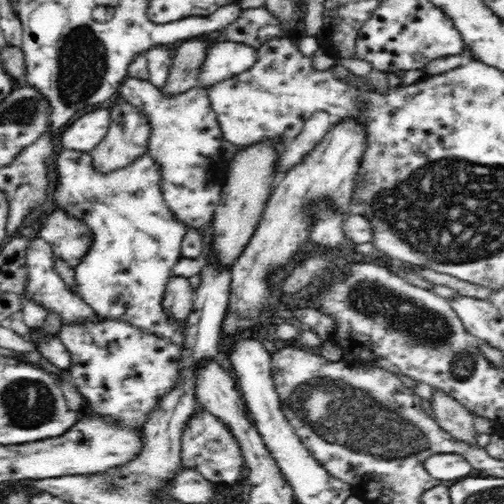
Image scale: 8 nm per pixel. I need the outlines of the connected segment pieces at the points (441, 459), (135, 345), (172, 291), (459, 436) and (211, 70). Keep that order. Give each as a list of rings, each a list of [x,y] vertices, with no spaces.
[[[436,454],[430,456],[424,468],[438,481],[451,483],[475,475],[475,472],[462,454]]]
[[[106,317],[85,323],[64,323],[58,336],[71,356],[71,365],[68,369],[71,381],[82,394],[86,405],[90,406],[93,415],[132,426],[141,430],[143,434],[144,424],[150,412],[161,396],[165,395],[179,379],[181,348],[156,333],[143,331],[130,323]]]
[[[171,276],[165,286],[162,306],[165,315],[178,324],[185,324],[194,304],[195,290],[187,278]]]
[[[432,388],[432,398],[426,404],[445,432],[458,441],[477,445],[479,433],[475,428],[475,416],[465,406],[437,388]]]
[[[218,40],[214,42],[202,64],[199,75],[199,87],[207,89],[232,76],[241,74],[254,67],[258,60],[258,51],[244,43]]]

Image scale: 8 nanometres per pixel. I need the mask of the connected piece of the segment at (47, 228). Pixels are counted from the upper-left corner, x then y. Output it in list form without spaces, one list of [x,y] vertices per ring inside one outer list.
[[[54,211],[39,229],[38,236],[50,243],[55,256],[74,268],[89,251],[93,234],[82,221]]]

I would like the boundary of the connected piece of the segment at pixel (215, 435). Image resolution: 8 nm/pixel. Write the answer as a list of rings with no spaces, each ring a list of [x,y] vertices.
[[[201,405],[196,406],[196,413],[188,420],[181,439],[181,467],[194,469],[200,472],[209,482],[217,485],[234,486],[242,474],[242,450],[235,440],[234,434],[223,424],[218,417],[214,417]]]

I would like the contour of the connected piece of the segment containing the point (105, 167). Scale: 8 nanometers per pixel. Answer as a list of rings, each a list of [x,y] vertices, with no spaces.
[[[126,101],[116,104],[109,108],[110,111],[110,126],[104,138],[89,152],[94,161],[94,167],[101,173],[109,173],[119,168],[124,168],[134,159],[137,159],[141,154],[148,152],[149,134],[151,131],[148,119],[130,103]]]

